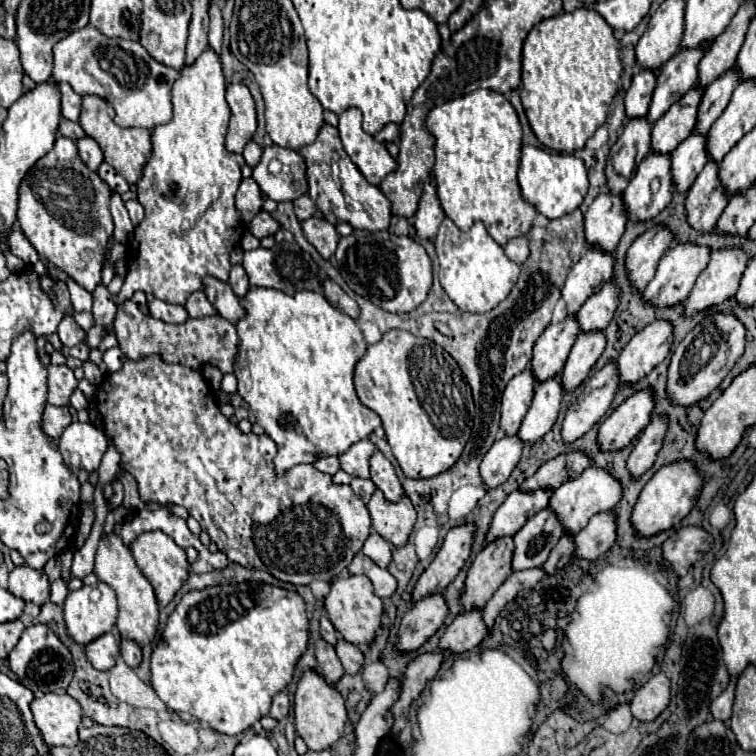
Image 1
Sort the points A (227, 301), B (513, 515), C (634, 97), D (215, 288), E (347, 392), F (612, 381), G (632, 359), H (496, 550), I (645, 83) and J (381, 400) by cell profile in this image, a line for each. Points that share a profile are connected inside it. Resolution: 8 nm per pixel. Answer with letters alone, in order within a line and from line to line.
A D
B
C I
E
F
G
H
J

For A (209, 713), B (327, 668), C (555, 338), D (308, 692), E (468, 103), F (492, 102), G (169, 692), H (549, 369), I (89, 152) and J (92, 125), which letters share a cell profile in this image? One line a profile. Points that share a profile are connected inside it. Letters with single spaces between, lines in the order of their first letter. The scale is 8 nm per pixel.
A G
B
C H
D
E F
I
J

